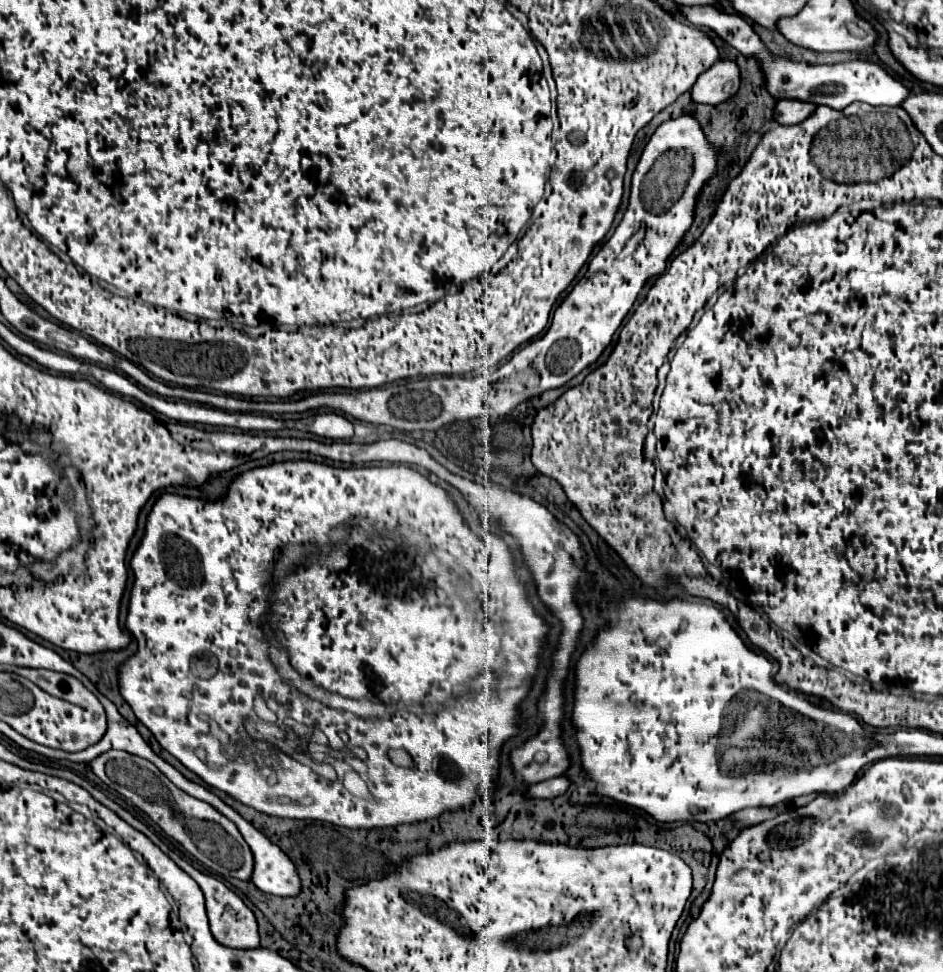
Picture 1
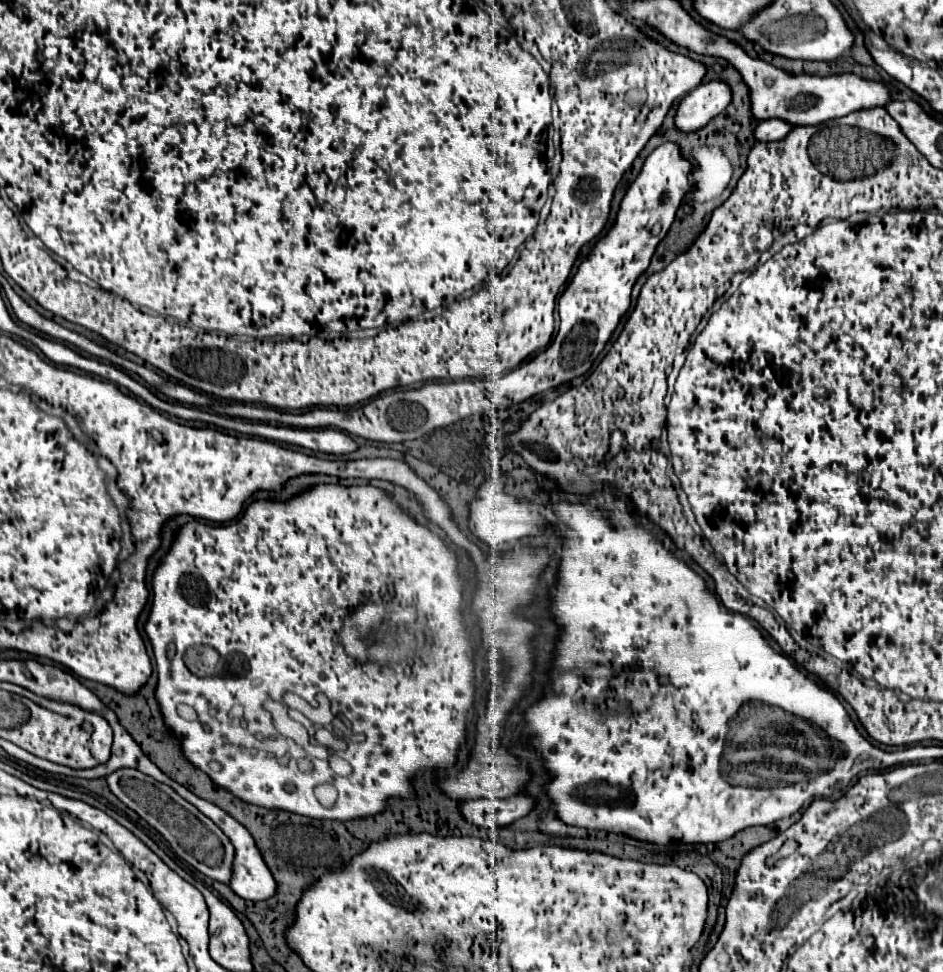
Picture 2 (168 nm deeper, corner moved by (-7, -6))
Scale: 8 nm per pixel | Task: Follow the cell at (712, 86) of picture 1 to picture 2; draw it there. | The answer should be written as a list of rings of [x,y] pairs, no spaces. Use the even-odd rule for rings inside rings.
[[[710,81],[690,91],[678,105],[676,127],[680,131],[698,131],[712,117],[730,105],[730,87],[722,81]]]

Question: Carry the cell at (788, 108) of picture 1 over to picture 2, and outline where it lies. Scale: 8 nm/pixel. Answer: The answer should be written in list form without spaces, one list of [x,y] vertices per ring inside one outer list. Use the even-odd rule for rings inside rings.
[[[766,119],[760,123],[760,127],[756,129],[756,139],[758,141],[780,141],[784,139],[794,127],[790,127],[790,123],[782,121],[782,119]]]

